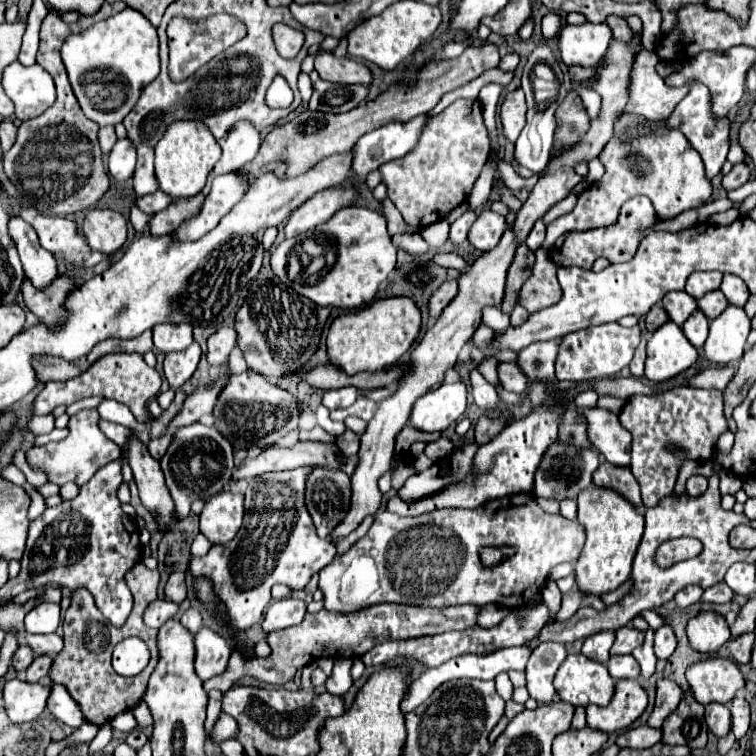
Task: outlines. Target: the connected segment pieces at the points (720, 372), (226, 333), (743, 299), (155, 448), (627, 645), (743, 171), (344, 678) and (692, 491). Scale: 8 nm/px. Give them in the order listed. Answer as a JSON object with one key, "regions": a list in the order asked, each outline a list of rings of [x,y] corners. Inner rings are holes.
{"regions":[[[[719,367],[719,369],[707,369],[703,373],[699,373],[697,377],[693,377],[689,381],[691,387],[703,387],[703,389],[719,389],[723,391],[723,387],[733,379],[733,367]]],[[[221,327],[207,341],[207,361],[209,365],[225,365],[231,349],[237,345],[237,333],[233,327]]],[[[725,275],[721,283],[721,291],[725,293],[727,301],[737,307],[743,307],[749,299],[749,289],[737,275]]],[[[163,435],[159,439],[151,439],[149,441],[149,453],[151,453],[151,457],[161,459],[165,455],[165,449],[167,449],[169,443],[171,443],[171,435]]],[[[621,627],[615,631],[615,643],[611,647],[611,655],[625,655],[631,653],[635,647],[643,643],[643,633],[633,627]]],[[[739,163],[739,165],[733,165],[733,169],[723,177],[723,189],[733,191],[747,181],[749,181],[749,167],[745,163]]],[[[335,659],[333,673],[327,679],[327,683],[325,683],[325,687],[327,687],[329,693],[333,693],[333,695],[345,695],[349,691],[349,687],[353,685],[351,663],[353,663],[351,659]]],[[[697,475],[697,479],[687,479],[687,493],[689,495],[699,495],[707,489],[707,477]]]]}

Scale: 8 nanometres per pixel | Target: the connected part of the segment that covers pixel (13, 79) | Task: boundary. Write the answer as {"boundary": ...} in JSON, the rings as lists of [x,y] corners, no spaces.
{"boundary":[[[19,61],[11,63],[5,73],[3,73],[3,89],[7,93],[7,97],[15,103],[15,117],[21,121],[39,117],[41,113],[45,113],[53,103],[55,103],[55,85],[51,75],[41,67],[41,65],[21,65]]]}

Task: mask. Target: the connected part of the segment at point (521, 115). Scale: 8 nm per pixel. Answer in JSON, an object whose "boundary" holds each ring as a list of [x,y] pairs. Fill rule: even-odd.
{"boundary":[[[515,89],[507,93],[503,105],[501,105],[501,121],[503,121],[503,131],[509,141],[517,141],[523,125],[525,125],[525,95],[521,89]]]}

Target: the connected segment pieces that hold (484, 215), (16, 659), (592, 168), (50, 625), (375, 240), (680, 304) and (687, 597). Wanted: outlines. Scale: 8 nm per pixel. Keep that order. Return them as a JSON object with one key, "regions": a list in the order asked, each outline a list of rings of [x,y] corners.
{"regions":[[[[483,209],[477,217],[477,221],[469,229],[469,243],[479,251],[491,251],[499,243],[503,231],[507,227],[505,217],[491,209]]],[[[21,645],[13,655],[13,669],[15,671],[25,671],[33,663],[33,659],[35,659],[35,655],[31,653],[31,647]]],[[[593,159],[591,163],[589,163],[589,175],[587,175],[587,183],[589,185],[593,185],[595,181],[599,181],[599,177],[603,177],[603,165],[599,163],[599,159]]],[[[43,601],[25,615],[27,633],[55,633],[59,627],[59,605]]],[[[343,207],[316,230],[327,239],[335,241],[337,261],[317,285],[297,285],[295,289],[323,307],[331,305],[341,309],[355,309],[369,303],[375,297],[379,283],[383,283],[395,269],[397,249],[393,247],[391,237],[387,233],[385,217],[365,207]]],[[[671,291],[663,297],[661,303],[663,303],[665,311],[669,313],[671,321],[677,325],[683,325],[685,319],[697,309],[697,301],[685,291]]],[[[687,585],[687,589],[681,589],[675,595],[675,603],[679,607],[689,607],[701,599],[701,593],[703,593],[703,589],[699,585]]]]}

